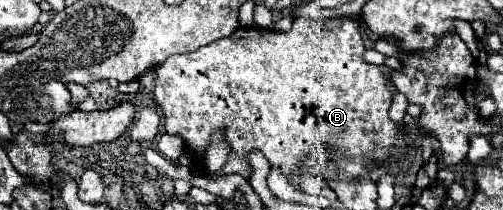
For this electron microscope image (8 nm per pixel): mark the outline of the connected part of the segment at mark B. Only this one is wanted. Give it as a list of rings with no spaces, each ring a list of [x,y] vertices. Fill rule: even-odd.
[[[295,19],[293,21],[293,27],[291,31],[287,33],[281,33],[281,31],[269,31],[269,29],[259,29],[259,27],[239,27],[237,31],[233,31],[229,37],[223,37],[219,41],[213,41],[205,47],[199,47],[195,53],[187,53],[187,55],[173,55],[171,59],[167,59],[165,63],[161,63],[157,67],[157,83],[155,83],[155,89],[153,89],[153,97],[157,101],[157,105],[161,105],[163,109],[163,125],[165,125],[165,131],[167,133],[179,133],[185,141],[185,147],[187,151],[197,157],[197,153],[201,153],[205,147],[207,147],[207,141],[209,141],[209,135],[215,131],[215,129],[221,129],[227,137],[227,143],[231,145],[233,153],[231,153],[231,159],[227,161],[227,165],[223,167],[223,175],[227,173],[239,173],[243,177],[247,177],[251,173],[251,169],[247,167],[247,163],[243,163],[243,155],[251,149],[261,149],[261,153],[269,159],[271,167],[279,167],[287,179],[293,183],[293,173],[299,171],[309,171],[313,175],[321,175],[319,171],[325,167],[325,179],[353,179],[357,177],[363,167],[367,167],[373,159],[377,163],[383,163],[383,161],[391,161],[391,159],[403,159],[405,155],[405,139],[401,139],[401,133],[397,129],[397,123],[391,121],[389,117],[389,105],[391,105],[391,91],[387,89],[387,83],[385,83],[385,75],[381,73],[381,69],[377,65],[369,65],[365,59],[363,59],[363,51],[365,51],[365,45],[363,45],[363,39],[361,39],[361,33],[359,33],[359,23],[355,19],[325,19],[325,21],[319,21],[319,19]]]

